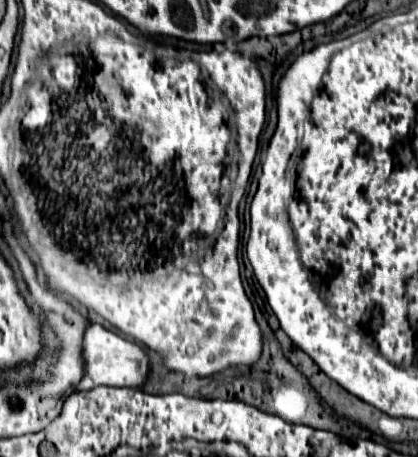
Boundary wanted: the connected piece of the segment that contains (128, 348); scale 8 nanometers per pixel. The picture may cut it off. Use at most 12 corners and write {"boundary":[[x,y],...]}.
{"boundary":[[89,324],[77,390],[143,388],[149,354]]}

